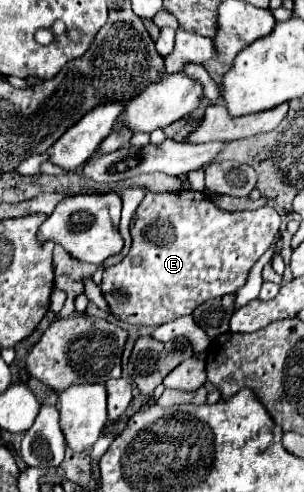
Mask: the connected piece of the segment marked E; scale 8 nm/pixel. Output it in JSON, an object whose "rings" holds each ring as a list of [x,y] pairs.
{"rings":[[[200,191],[148,193],[138,205],[132,223],[132,247],[128,255],[114,267],[104,271],[100,289],[114,317],[134,325],[164,325],[182,315],[192,315],[198,305],[224,293],[236,293],[252,265],[270,249],[280,229],[280,213],[268,205],[256,211],[224,211],[218,209]]]}

